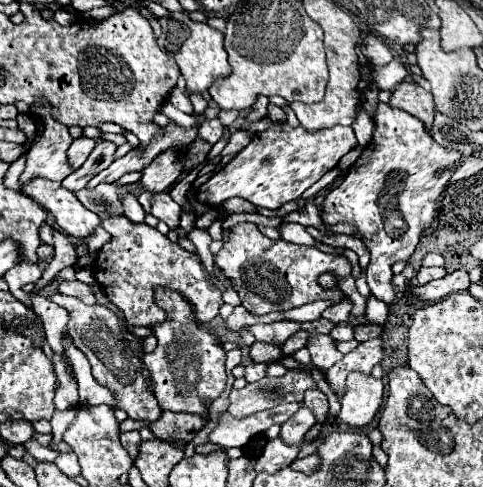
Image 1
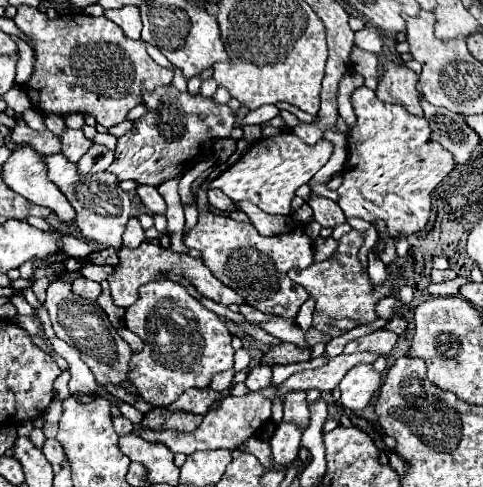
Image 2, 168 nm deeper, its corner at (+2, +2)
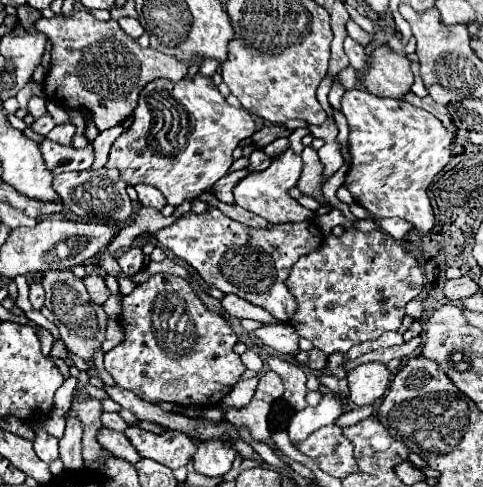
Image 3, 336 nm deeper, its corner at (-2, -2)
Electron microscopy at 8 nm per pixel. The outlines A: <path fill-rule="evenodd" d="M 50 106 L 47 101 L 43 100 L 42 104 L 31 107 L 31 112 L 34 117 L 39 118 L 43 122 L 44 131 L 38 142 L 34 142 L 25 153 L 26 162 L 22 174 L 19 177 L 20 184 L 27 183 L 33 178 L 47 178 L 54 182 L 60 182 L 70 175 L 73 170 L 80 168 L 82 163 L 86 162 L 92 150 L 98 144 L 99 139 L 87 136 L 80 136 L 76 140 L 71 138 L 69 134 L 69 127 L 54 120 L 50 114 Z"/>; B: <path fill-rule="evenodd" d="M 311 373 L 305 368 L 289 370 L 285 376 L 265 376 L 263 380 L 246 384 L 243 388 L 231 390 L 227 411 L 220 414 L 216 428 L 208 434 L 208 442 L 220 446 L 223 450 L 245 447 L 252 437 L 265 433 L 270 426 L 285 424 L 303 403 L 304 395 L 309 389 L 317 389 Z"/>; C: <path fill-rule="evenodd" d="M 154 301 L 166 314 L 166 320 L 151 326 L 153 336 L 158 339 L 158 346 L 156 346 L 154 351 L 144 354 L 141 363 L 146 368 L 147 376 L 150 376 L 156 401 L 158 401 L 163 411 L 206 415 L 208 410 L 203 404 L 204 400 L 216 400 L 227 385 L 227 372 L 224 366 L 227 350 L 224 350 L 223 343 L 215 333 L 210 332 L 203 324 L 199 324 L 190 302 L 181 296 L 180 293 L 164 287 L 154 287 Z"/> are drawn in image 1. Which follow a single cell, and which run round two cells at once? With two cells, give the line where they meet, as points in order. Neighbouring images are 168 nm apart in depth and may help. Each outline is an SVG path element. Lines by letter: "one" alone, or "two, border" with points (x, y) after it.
A: two, border (73, 140), (66, 151), (69, 165), (73, 169)
B: two, border (299, 403), (297, 401), (283, 402), (243, 417), (231, 415), (226, 411)
C: one

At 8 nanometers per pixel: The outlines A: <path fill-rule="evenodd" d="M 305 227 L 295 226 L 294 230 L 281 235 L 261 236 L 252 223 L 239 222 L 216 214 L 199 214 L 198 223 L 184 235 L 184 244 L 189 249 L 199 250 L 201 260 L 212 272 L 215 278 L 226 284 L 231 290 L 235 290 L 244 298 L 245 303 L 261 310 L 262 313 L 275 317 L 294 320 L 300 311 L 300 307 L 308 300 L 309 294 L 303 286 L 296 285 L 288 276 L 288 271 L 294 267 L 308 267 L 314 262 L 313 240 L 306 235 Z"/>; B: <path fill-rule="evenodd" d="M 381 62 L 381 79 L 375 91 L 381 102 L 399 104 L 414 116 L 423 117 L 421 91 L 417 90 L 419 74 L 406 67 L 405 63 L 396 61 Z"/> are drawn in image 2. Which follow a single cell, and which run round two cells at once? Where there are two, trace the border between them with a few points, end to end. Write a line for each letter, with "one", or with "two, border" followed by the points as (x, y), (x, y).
A: one
B: one

